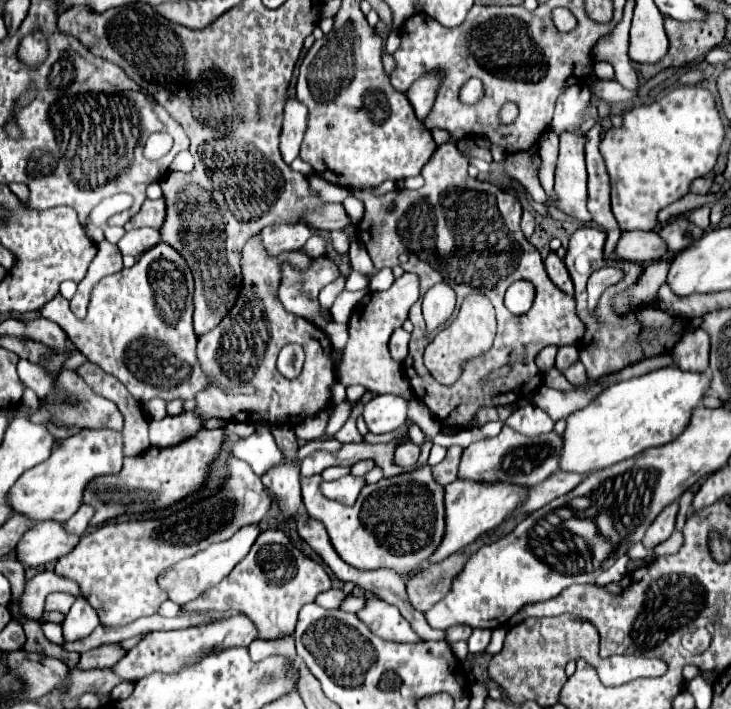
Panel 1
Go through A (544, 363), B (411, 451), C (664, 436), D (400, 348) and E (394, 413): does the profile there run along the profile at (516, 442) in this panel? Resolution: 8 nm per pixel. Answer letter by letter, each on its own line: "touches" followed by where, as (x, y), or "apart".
A: apart
B: apart
C: touches (561, 452)
D: apart
E: apart

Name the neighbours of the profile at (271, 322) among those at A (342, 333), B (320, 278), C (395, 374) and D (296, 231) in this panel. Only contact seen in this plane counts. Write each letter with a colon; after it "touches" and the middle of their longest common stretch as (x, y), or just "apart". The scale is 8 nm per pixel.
A: touches (329, 339)
B: touches (290, 310)
C: touches (336, 373)
D: touches (270, 252)

